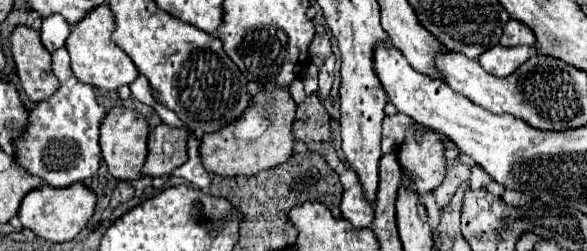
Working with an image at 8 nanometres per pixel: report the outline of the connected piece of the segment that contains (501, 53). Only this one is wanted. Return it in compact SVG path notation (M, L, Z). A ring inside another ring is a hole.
M492 47L484 51L478 63L494 77L508 77L518 69L526 59L538 55L536 47Z

